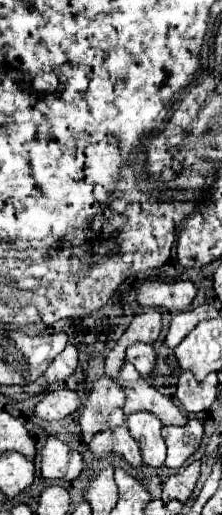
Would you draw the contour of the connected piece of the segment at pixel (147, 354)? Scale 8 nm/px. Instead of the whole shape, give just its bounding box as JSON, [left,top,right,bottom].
[126,343,156,375]

